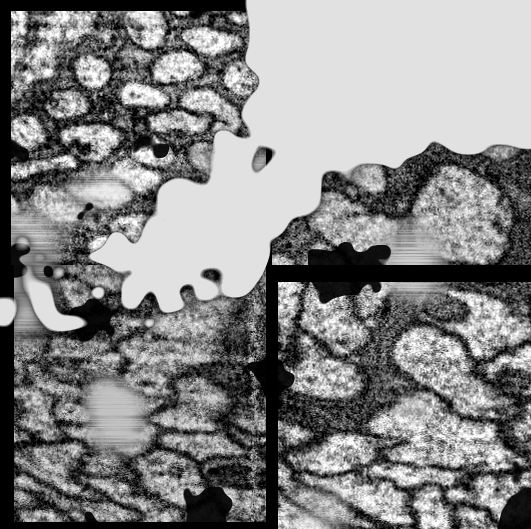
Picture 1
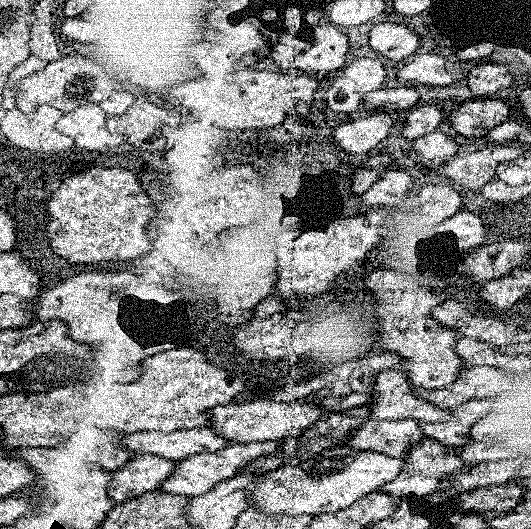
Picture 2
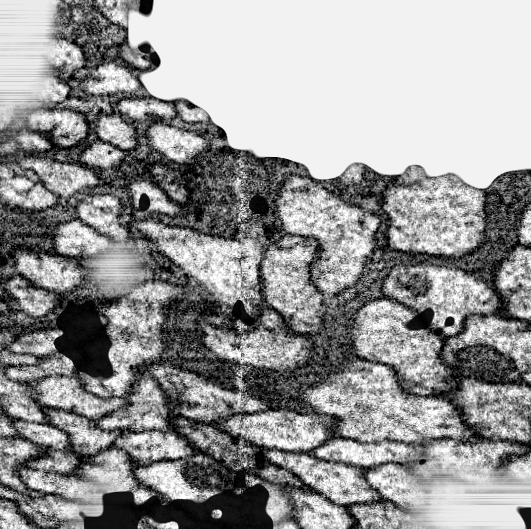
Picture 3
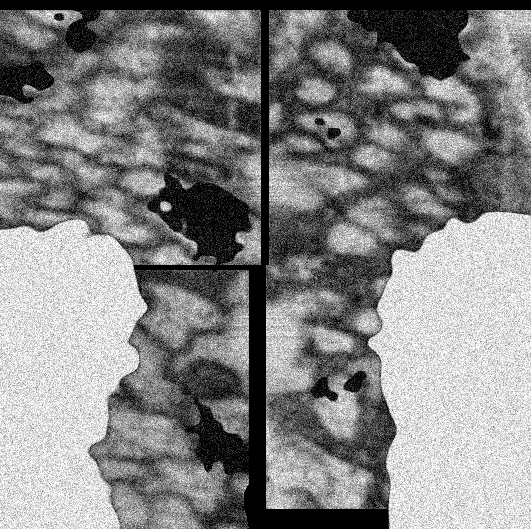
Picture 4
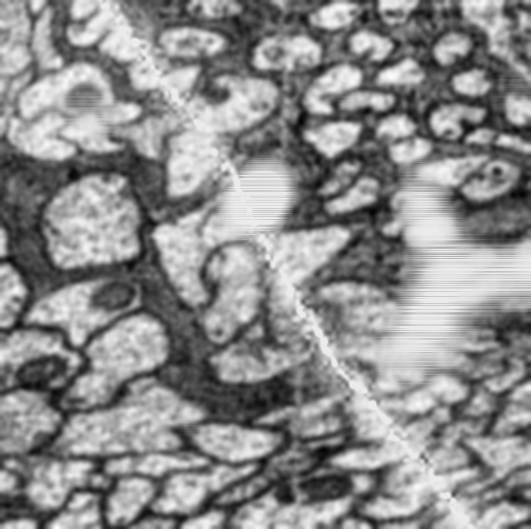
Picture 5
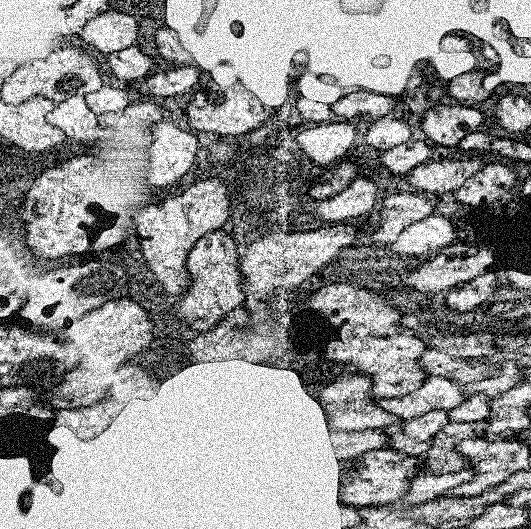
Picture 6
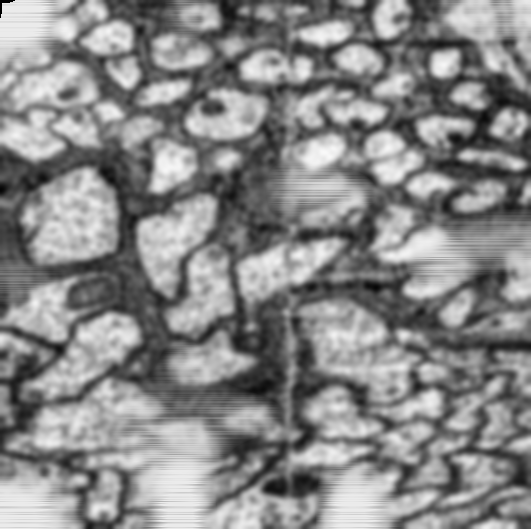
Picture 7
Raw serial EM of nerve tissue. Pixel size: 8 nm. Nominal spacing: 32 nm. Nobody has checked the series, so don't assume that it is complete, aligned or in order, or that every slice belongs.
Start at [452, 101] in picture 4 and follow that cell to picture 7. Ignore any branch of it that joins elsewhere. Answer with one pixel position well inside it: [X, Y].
[307, 110]

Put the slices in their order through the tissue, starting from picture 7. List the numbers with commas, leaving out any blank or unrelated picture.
7, 1, 6, 5, 4, 3, 2

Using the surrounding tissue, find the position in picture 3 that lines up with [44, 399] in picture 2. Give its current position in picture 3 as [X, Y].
[484, 391]

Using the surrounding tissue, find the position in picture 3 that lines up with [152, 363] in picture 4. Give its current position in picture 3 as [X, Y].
[431, 348]

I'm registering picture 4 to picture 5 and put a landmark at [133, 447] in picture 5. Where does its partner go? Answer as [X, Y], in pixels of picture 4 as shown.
[124, 453]

